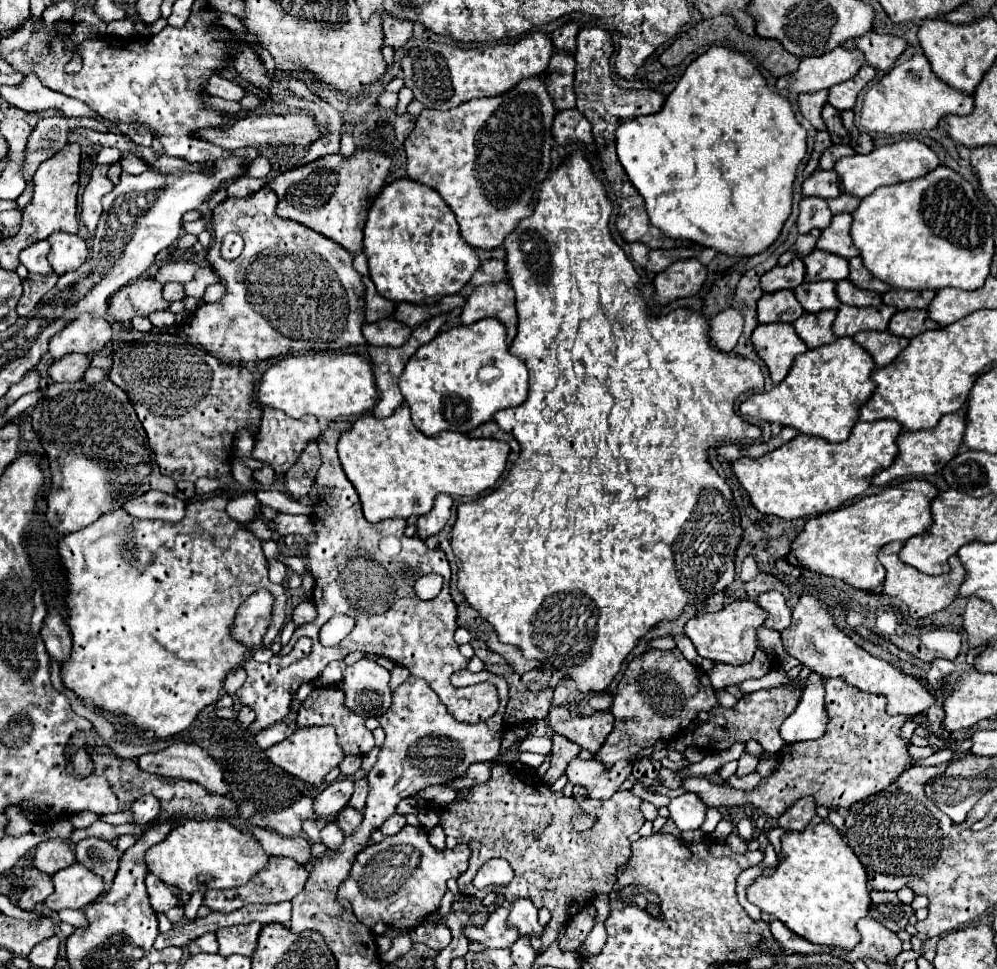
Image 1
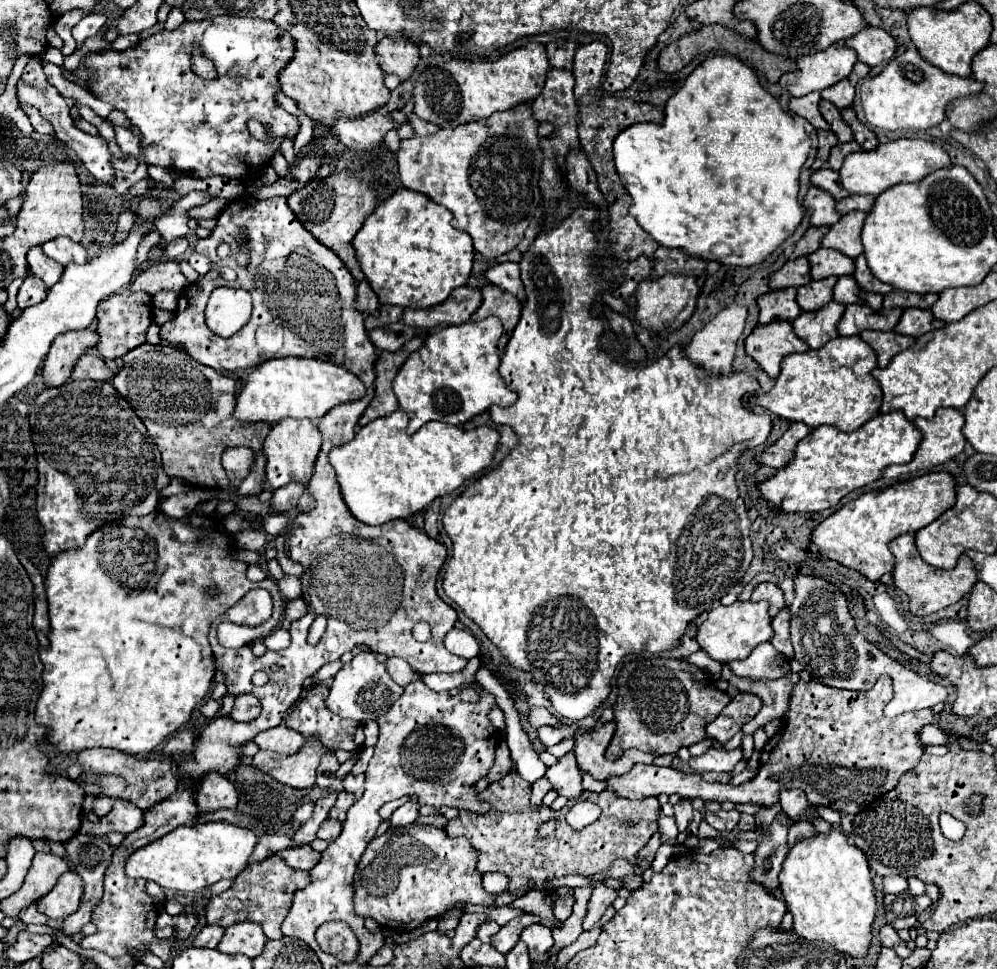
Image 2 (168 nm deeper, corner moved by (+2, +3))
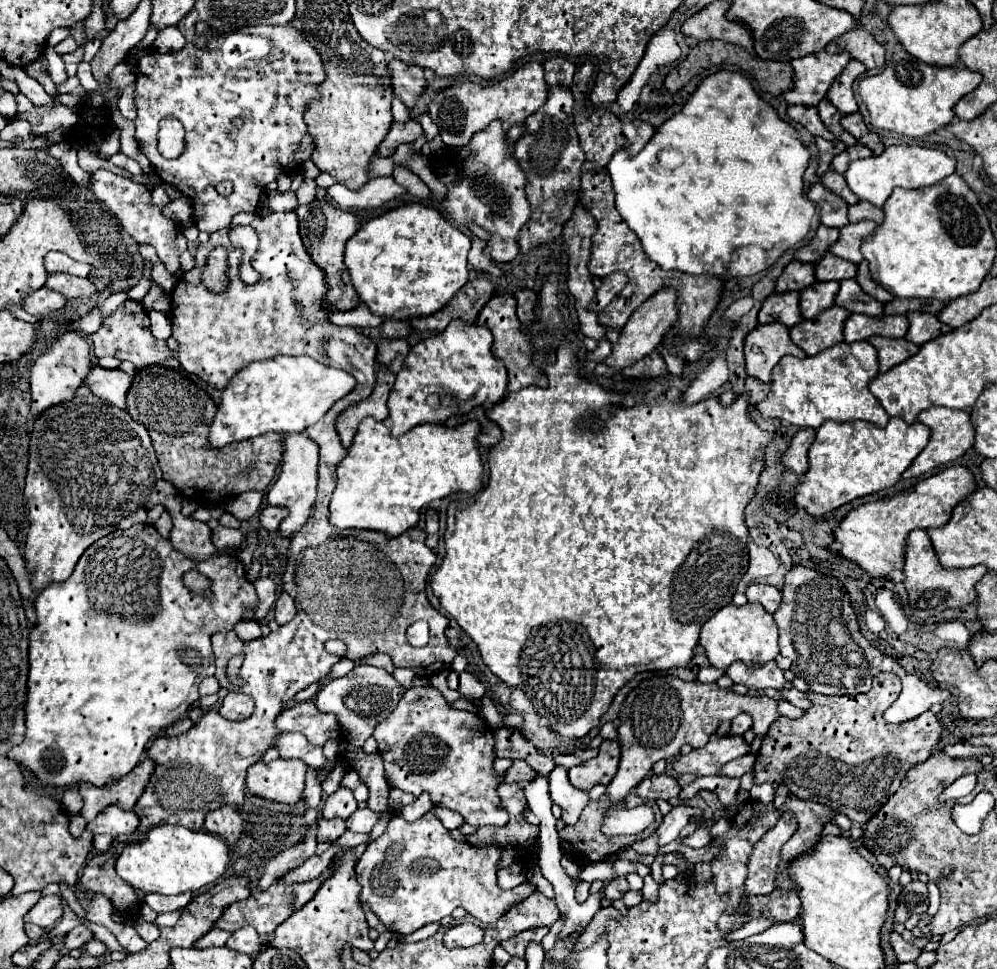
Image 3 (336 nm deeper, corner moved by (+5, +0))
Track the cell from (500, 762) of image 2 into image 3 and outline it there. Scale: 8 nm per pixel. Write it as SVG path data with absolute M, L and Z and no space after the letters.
M515 759L511 769L505 775L505 783L529 783L533 781L533 777L537 777L537 773L527 765L527 761L523 759Z

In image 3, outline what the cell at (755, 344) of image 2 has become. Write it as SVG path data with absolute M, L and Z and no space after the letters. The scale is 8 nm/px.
M779 323L757 325L745 339L747 373L763 383L771 381L771 369L785 355L807 357L805 351L791 341L789 327L785 325Z

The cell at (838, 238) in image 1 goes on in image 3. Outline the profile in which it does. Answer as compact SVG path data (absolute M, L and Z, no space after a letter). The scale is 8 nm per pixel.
M859 221L859 223L849 223L841 227L841 237L837 239L837 243L829 247L829 251L833 251L841 259L861 263L863 261L861 243L875 231L875 227L877 223L873 221Z

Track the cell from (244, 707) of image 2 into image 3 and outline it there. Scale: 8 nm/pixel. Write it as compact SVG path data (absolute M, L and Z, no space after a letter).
M229 691L229 695L221 701L221 717L231 721L241 721L253 713L253 699L249 695L241 695L237 691Z

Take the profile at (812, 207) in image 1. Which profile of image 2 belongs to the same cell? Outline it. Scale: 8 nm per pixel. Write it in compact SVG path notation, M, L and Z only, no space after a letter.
M812 186L804 198L804 206L812 212L810 224L812 226L832 226L836 220L840 220L834 204L836 200L828 192Z

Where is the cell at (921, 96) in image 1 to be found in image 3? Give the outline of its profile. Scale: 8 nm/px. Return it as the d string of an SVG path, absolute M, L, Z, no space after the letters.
M897 51L891 65L887 65L879 75L865 77L859 81L859 95L865 101L871 125L875 129L895 131L907 137L925 137L939 127L949 125L955 119L955 103L977 89L981 83L981 73L971 71L963 65L957 67L937 67L927 65L907 51Z

